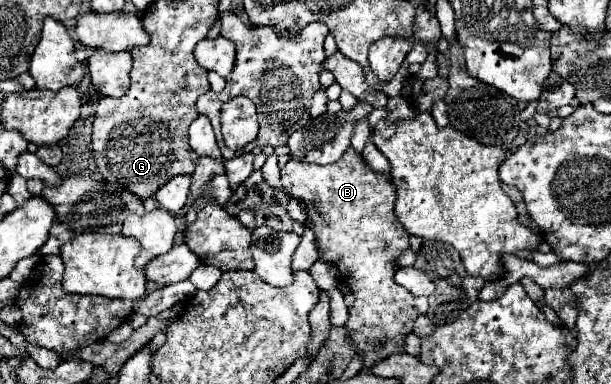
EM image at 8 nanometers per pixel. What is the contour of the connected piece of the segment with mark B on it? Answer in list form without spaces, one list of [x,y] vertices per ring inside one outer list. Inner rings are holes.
[[[349,148],[341,156],[341,160],[327,164],[327,166],[307,164],[307,162],[291,158],[281,168],[281,186],[283,186],[283,192],[289,198],[297,198],[305,206],[305,214],[307,214],[305,226],[311,228],[313,234],[315,234],[319,260],[333,264],[339,272],[339,276],[353,290],[355,304],[349,308],[347,328],[353,332],[351,340],[355,342],[357,356],[363,358],[365,366],[371,366],[375,360],[381,360],[383,356],[401,352],[405,336],[411,332],[417,312],[413,308],[413,296],[403,286],[397,286],[395,280],[393,280],[393,274],[397,270],[395,262],[397,262],[399,254],[405,248],[409,248],[409,242],[407,242],[409,234],[399,224],[399,220],[393,212],[393,206],[395,206],[395,200],[397,200],[393,184],[385,176],[375,174],[363,162],[361,154],[357,154],[355,150]]]

